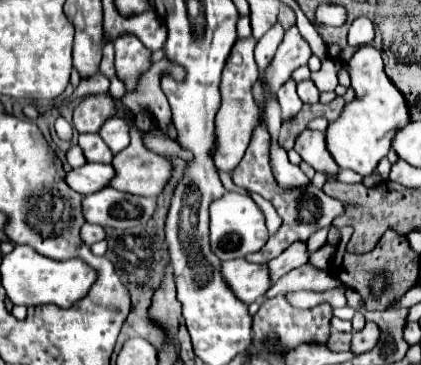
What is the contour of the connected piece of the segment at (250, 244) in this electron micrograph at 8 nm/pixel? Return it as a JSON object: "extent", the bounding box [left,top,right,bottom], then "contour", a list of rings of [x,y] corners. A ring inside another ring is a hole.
{"extent":[209,191,269,259],"contour":[[[227,191],[221,199],[211,203],[209,209],[211,215],[211,223],[209,223],[209,243],[211,243],[211,251],[221,259],[239,259],[245,257],[249,253],[257,253],[269,239],[269,231],[265,227],[265,217],[259,211],[259,207],[253,203],[251,197],[241,195],[241,193],[233,193]]]}

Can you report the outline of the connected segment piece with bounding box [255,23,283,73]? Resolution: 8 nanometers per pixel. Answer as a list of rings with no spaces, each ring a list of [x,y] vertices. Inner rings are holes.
[[[275,23],[257,43],[255,47],[255,61],[259,65],[259,73],[263,73],[263,69],[269,65],[271,57],[275,55],[275,49],[279,45],[279,41],[283,39],[283,27],[281,23]]]

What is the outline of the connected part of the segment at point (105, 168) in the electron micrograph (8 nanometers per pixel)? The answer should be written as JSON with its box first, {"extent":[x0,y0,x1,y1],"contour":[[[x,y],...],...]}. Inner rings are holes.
{"extent":[65,163,111,193],"contour":[[[85,163],[79,169],[71,169],[65,175],[67,185],[81,193],[95,193],[95,189],[103,189],[107,181],[111,179],[111,165],[95,165],[95,163]]]}

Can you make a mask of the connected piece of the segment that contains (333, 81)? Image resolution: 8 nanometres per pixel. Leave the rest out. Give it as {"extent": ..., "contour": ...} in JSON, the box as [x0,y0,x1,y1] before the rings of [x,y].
{"extent":[311,59,339,91],"contour":[[[323,59],[321,69],[317,73],[311,73],[311,81],[319,91],[333,91],[337,85],[337,71],[339,71],[339,61],[335,59]]]}

